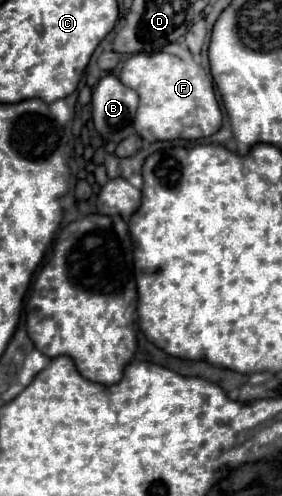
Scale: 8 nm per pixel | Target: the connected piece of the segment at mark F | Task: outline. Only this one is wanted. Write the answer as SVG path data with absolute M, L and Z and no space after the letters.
M168 44L160 52L136 54L128 58L118 78L128 88L134 88L140 96L134 128L148 142L196 140L212 136L222 126L222 114L214 94L212 76L194 62L190 50L182 44Z

